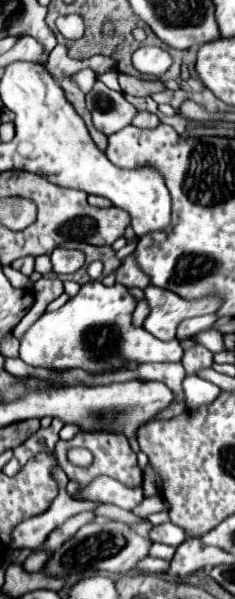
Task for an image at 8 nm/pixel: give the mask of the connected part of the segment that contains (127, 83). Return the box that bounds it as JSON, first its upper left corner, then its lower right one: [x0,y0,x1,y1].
[119,73,165,97]

